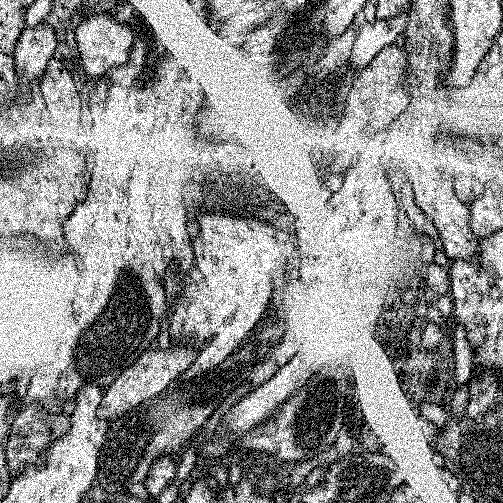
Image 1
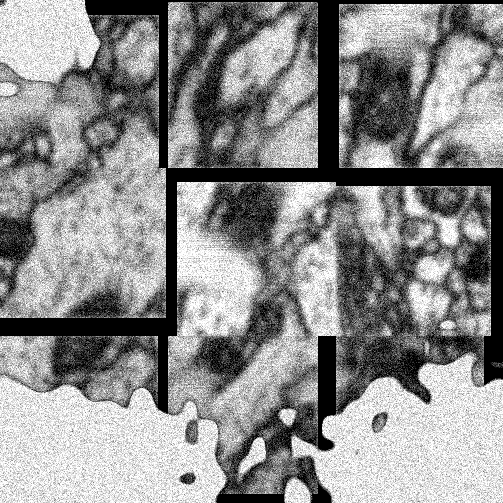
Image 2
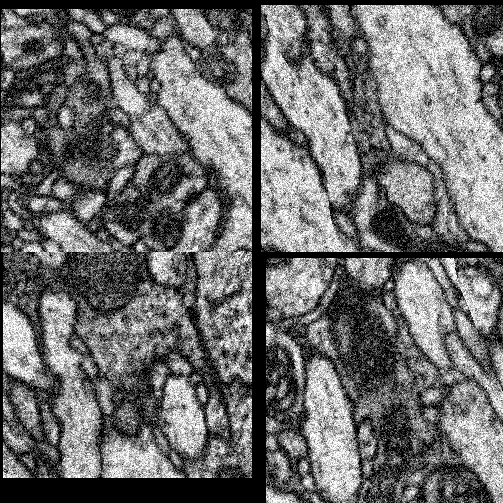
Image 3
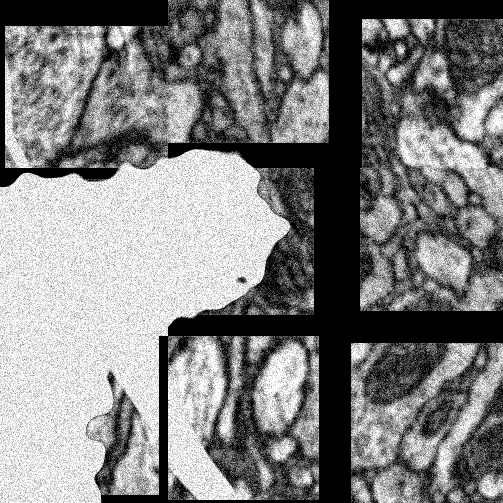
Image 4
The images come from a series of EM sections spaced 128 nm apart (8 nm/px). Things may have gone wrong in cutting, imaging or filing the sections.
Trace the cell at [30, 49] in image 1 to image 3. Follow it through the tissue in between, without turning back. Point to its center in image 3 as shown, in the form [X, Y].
[165, 261]

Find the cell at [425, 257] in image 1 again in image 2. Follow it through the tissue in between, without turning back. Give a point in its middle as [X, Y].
[378, 278]

